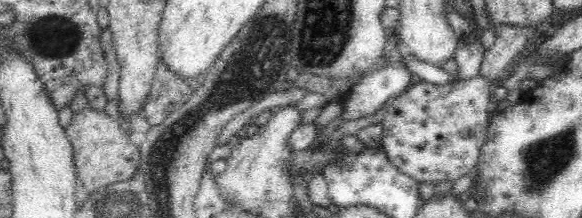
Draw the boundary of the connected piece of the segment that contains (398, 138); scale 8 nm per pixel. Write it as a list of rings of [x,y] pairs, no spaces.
[[[481,76],[473,79],[455,79],[445,85],[431,82],[412,84],[395,99],[391,99],[383,107],[383,113],[375,117],[377,123],[382,125],[381,146],[385,150],[387,160],[401,173],[417,180],[417,183],[428,183],[432,187],[436,187],[439,183],[454,183],[463,176],[472,177],[483,144],[486,142],[489,117],[494,107],[492,103],[493,88],[494,86]]]

